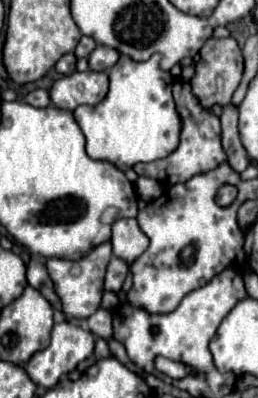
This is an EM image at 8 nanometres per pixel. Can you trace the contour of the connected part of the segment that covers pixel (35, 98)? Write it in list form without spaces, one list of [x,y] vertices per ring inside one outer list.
[[[36,89],[36,91],[30,91],[26,95],[26,101],[34,107],[48,107],[50,105],[50,95],[46,89]]]

